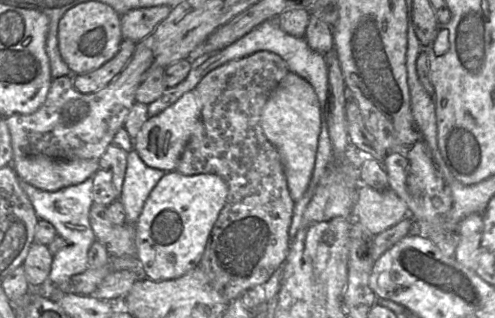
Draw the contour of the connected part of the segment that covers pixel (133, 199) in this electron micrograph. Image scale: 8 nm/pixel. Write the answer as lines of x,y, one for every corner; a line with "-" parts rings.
135,149
128,153
125,179
119,197
125,209
126,223
136,225
149,194
165,173
147,166

